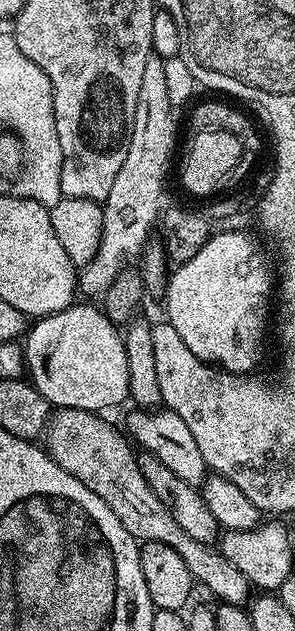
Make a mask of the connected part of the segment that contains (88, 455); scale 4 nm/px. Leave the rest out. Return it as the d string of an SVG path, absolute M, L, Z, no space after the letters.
M55 409L45 430L45 448L51 454L52 459L65 471L69 471L69 475L73 475L73 479L85 483L85 487L89 487L89 491L93 491L93 495L105 499L109 511L113 511L113 515L117 515L117 519L121 519L125 531L129 531L129 535L133 535L136 541L165 543L169 547L173 547L173 551L177 551L177 555L181 555L185 567L189 567L192 578L198 584L200 581L213 596L220 597L218 600L222 604L246 606L253 597L251 581L245 579L245 575L241 575L241 571L237 571L237 567L233 567L233 563L229 563L229 559L225 559L225 555L221 555L218 548L197 543L195 539L185 535L185 531L181 531L180 525L173 520L173 515L169 515L165 503L161 503L161 499L157 499L157 495L153 495L153 487L149 487L149 483L145 483L145 475L141 475L139 459L132 442L122 432L119 434L109 422L102 421L101 418L99 413L86 413L84 409Z

